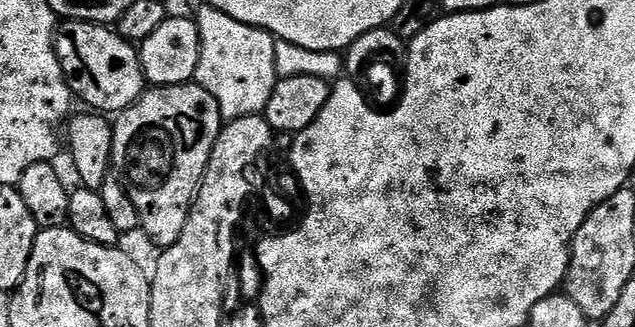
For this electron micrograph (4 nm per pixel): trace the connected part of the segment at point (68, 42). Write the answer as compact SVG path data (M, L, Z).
M65 20L55 33L57 57L63 66L65 80L78 101L90 104L99 114L120 114L138 100L146 91L147 81L141 68L141 53L129 44L112 27L103 24L91 24L87 20Z

